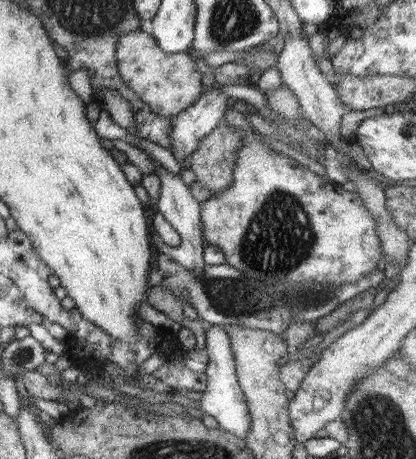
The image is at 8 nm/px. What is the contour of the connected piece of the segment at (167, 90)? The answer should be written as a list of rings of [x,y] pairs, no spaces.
[[[146,29],[122,34],[116,47],[117,69],[124,84],[155,113],[172,118],[199,99],[203,85],[202,74],[196,69],[195,55],[191,51],[166,54]]]

